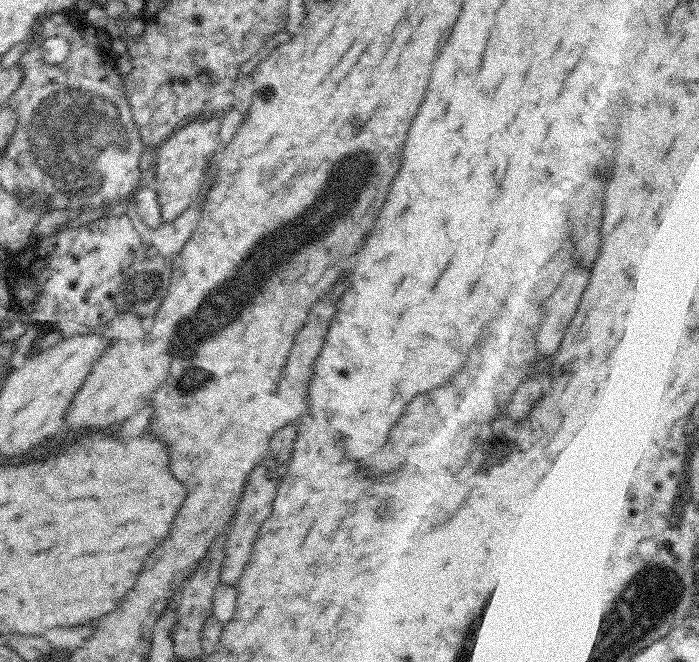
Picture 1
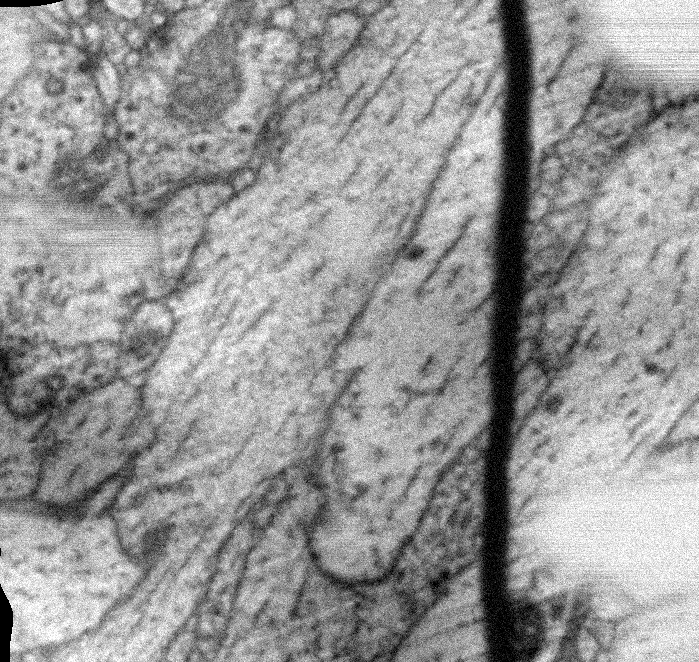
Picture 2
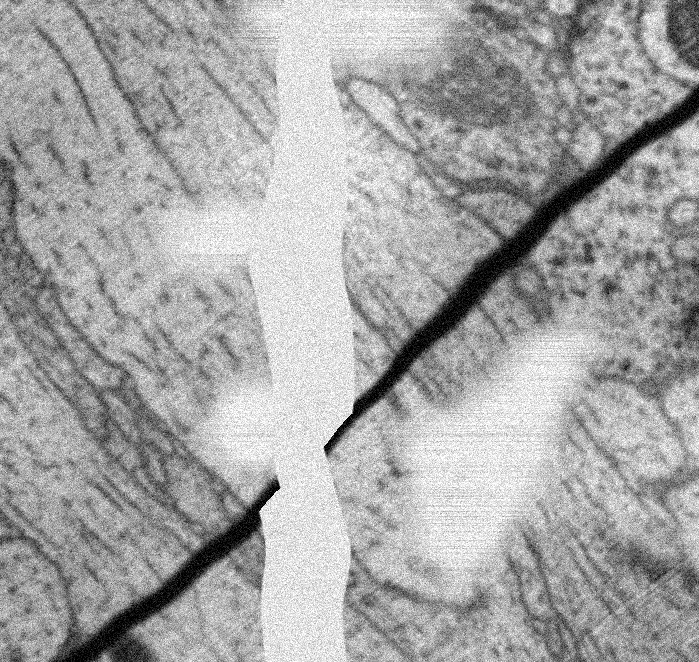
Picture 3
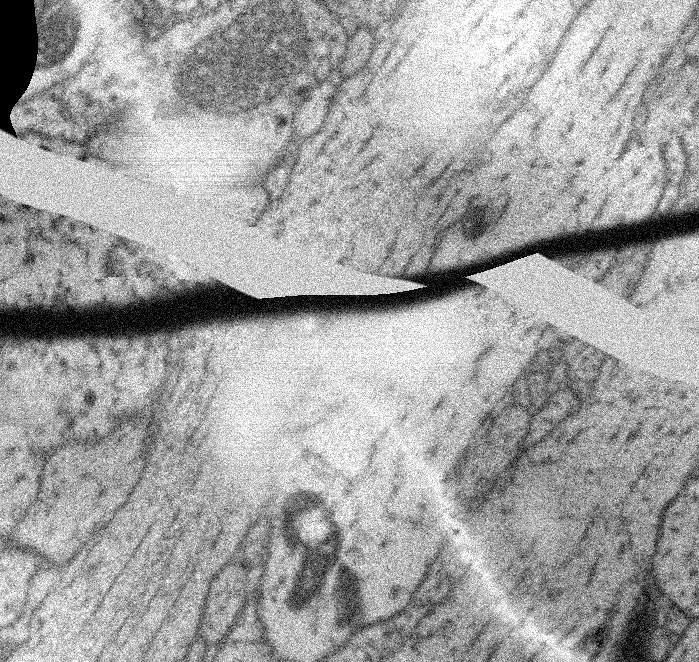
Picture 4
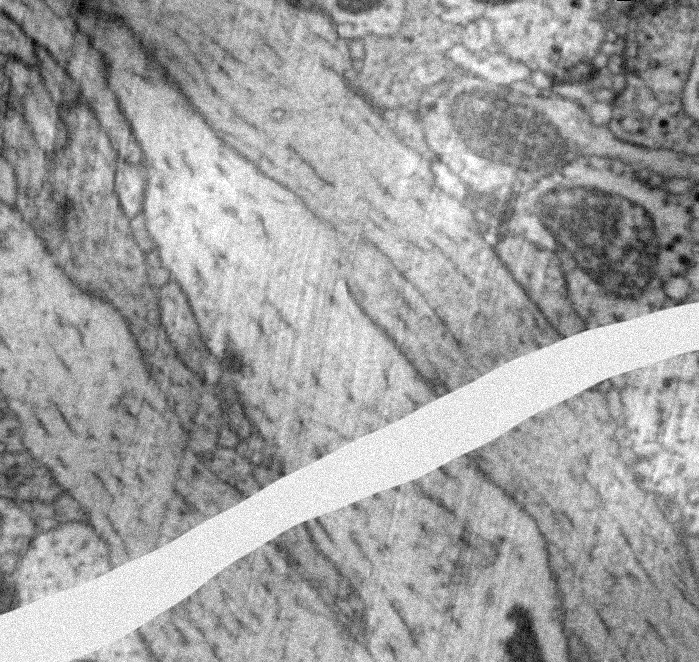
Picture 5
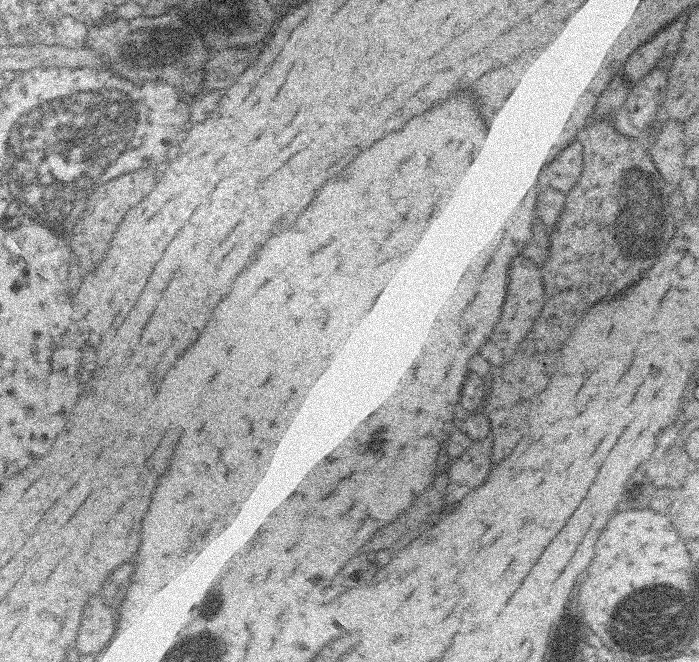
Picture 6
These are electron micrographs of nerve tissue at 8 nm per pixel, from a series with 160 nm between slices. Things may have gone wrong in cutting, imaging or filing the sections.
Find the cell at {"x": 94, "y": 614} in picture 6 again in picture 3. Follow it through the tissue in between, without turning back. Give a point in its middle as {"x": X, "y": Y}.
{"x": 532, "y": 588}

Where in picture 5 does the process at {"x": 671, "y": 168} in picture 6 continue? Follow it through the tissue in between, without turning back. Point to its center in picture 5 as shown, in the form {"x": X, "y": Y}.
{"x": 30, "y": 163}

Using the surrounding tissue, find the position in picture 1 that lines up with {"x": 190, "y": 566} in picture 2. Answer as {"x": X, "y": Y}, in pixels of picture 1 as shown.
{"x": 190, "y": 540}

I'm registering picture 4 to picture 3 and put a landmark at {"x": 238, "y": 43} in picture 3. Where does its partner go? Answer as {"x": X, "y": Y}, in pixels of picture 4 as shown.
{"x": 417, "y": 12}

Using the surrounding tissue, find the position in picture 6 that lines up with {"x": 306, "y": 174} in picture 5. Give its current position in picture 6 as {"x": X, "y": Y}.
{"x": 349, "y": 124}

